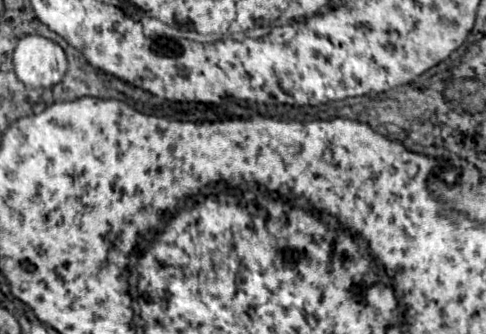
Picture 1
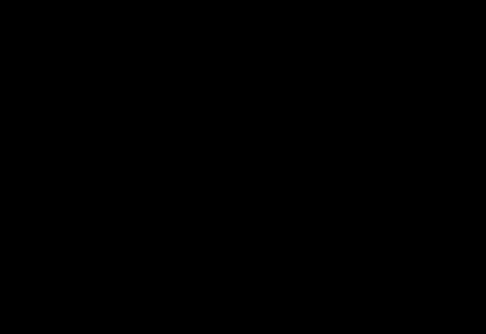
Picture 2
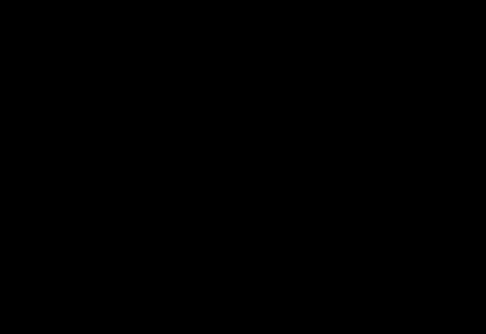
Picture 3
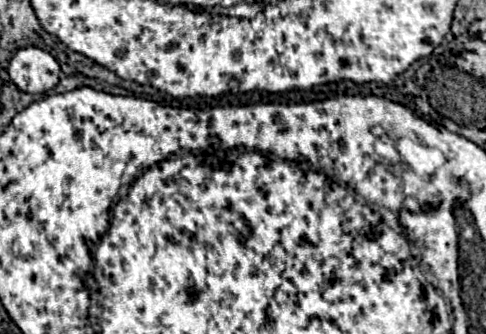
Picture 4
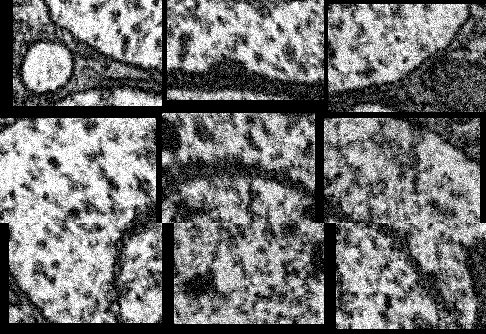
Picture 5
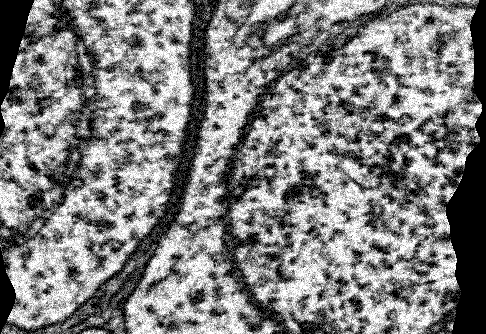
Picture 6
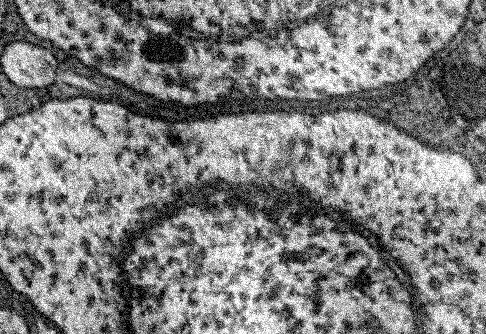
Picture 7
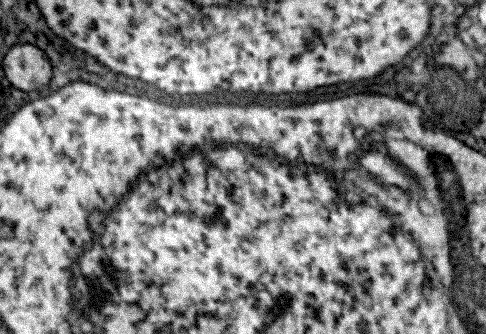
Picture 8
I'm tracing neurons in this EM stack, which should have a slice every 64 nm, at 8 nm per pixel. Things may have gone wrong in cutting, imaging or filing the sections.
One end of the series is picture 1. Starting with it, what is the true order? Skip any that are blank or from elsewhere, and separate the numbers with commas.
1, 7, 5, 4, 6, 8

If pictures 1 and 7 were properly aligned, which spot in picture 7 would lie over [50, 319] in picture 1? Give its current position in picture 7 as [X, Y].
[57, 313]

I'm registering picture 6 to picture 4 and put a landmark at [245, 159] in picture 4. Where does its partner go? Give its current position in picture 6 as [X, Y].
[246, 162]

